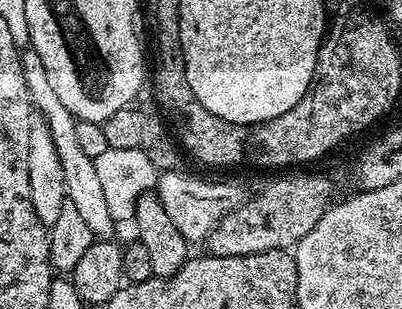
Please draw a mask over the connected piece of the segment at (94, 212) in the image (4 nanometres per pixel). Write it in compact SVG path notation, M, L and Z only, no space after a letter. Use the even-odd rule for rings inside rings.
M27 48L22 51L21 66L24 72L24 81L27 82L30 104L40 114L40 117L49 127L51 142L55 142L59 162L63 162L63 182L68 200L75 202L75 210L87 221L87 226L92 230L94 237L109 238L114 234L115 221L107 206L107 198L103 194L103 185L99 182L99 174L95 171L95 162L87 158L87 154L79 146L79 133L75 131L76 117L72 116L63 102L55 96L55 90L48 81L47 70L43 67L36 51Z

